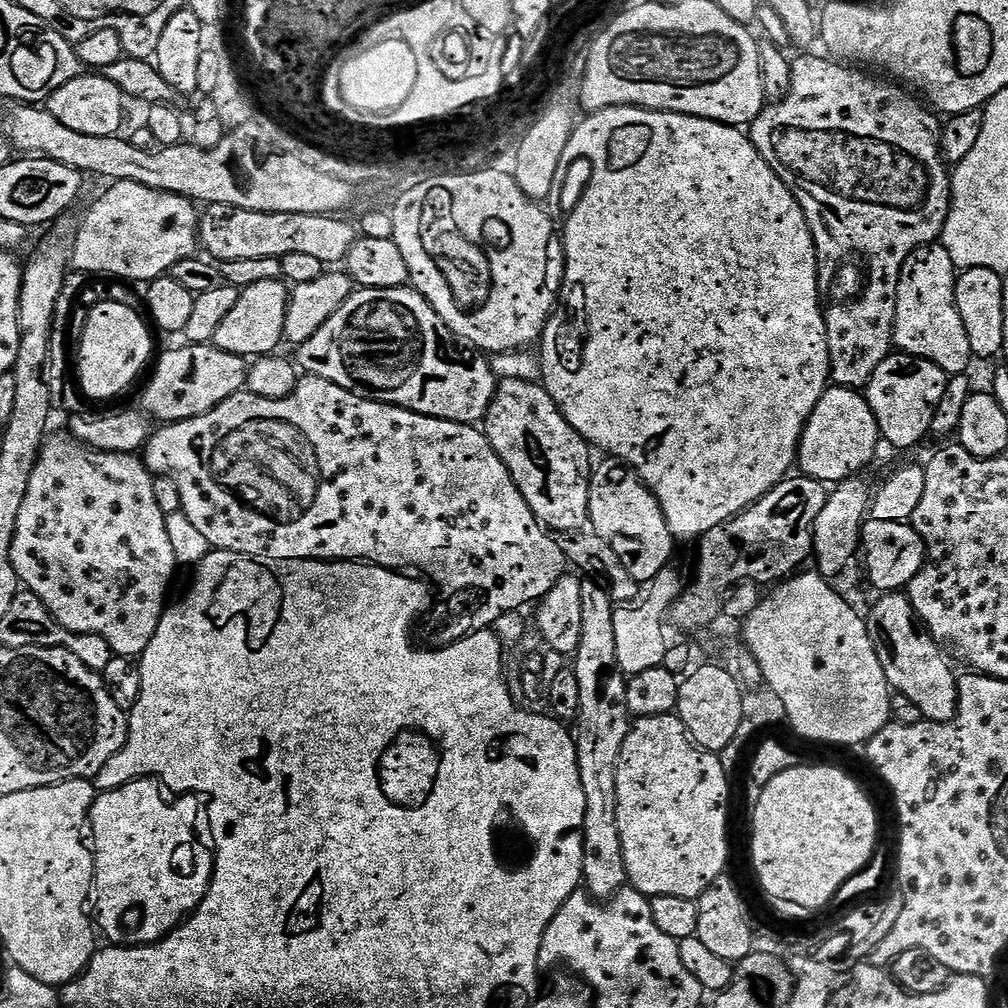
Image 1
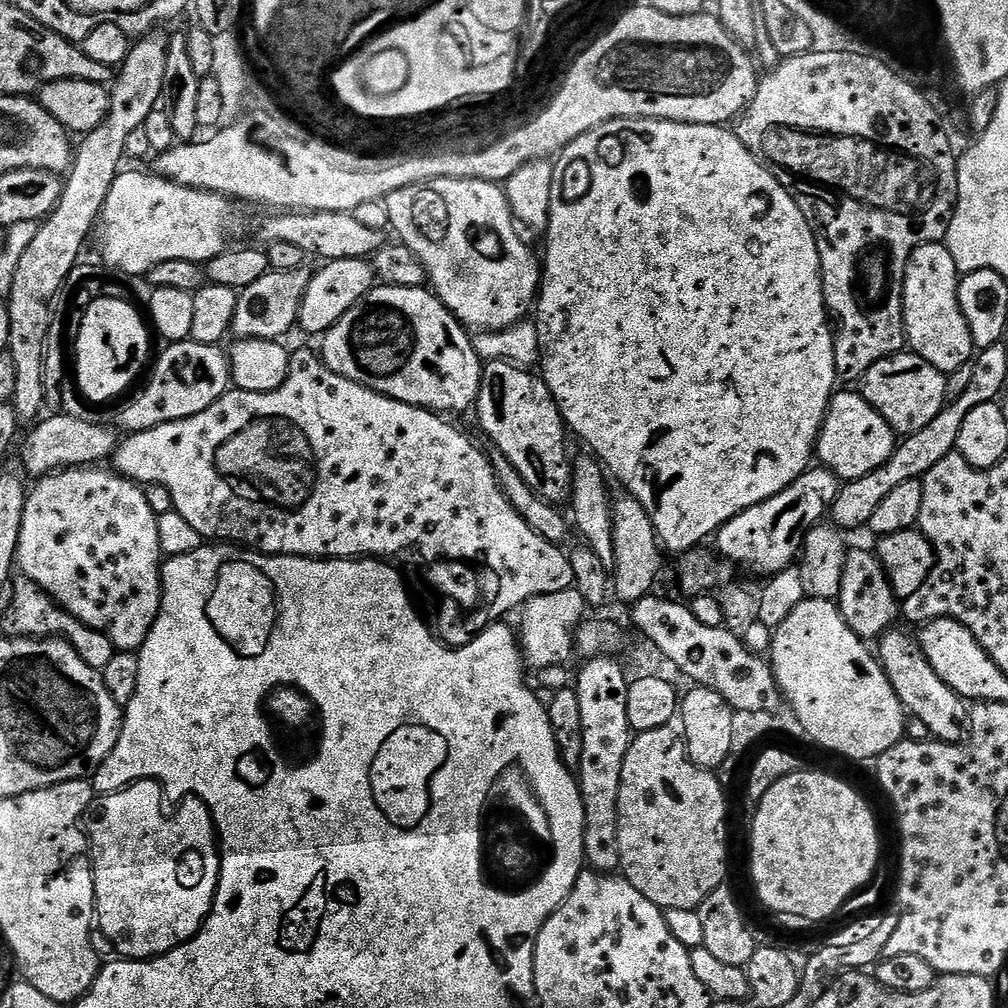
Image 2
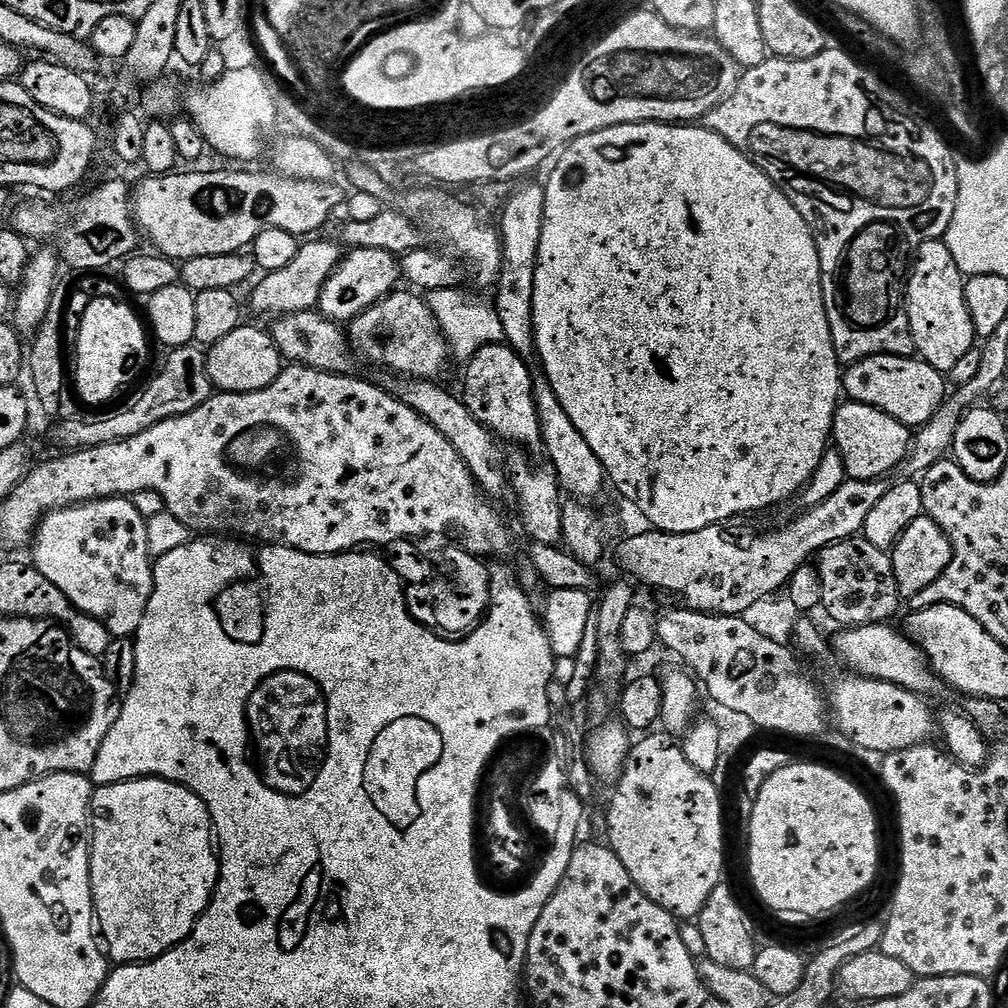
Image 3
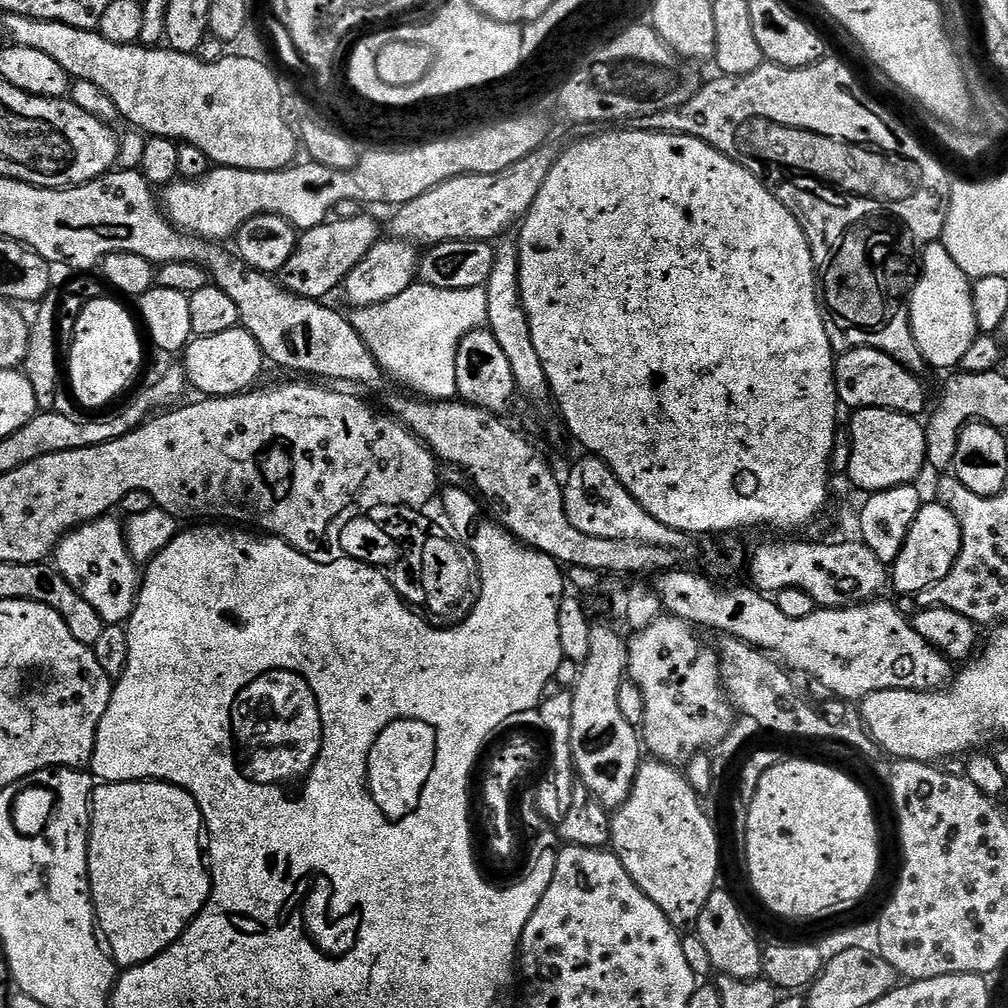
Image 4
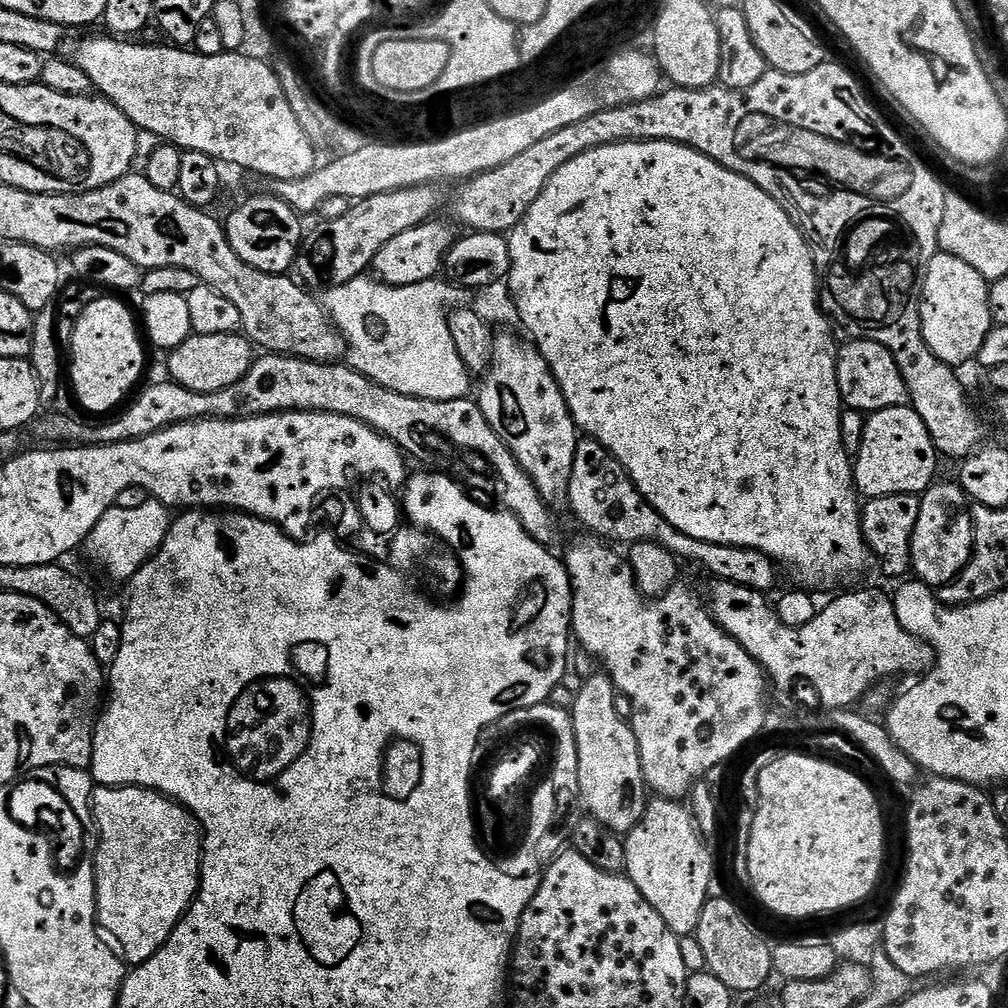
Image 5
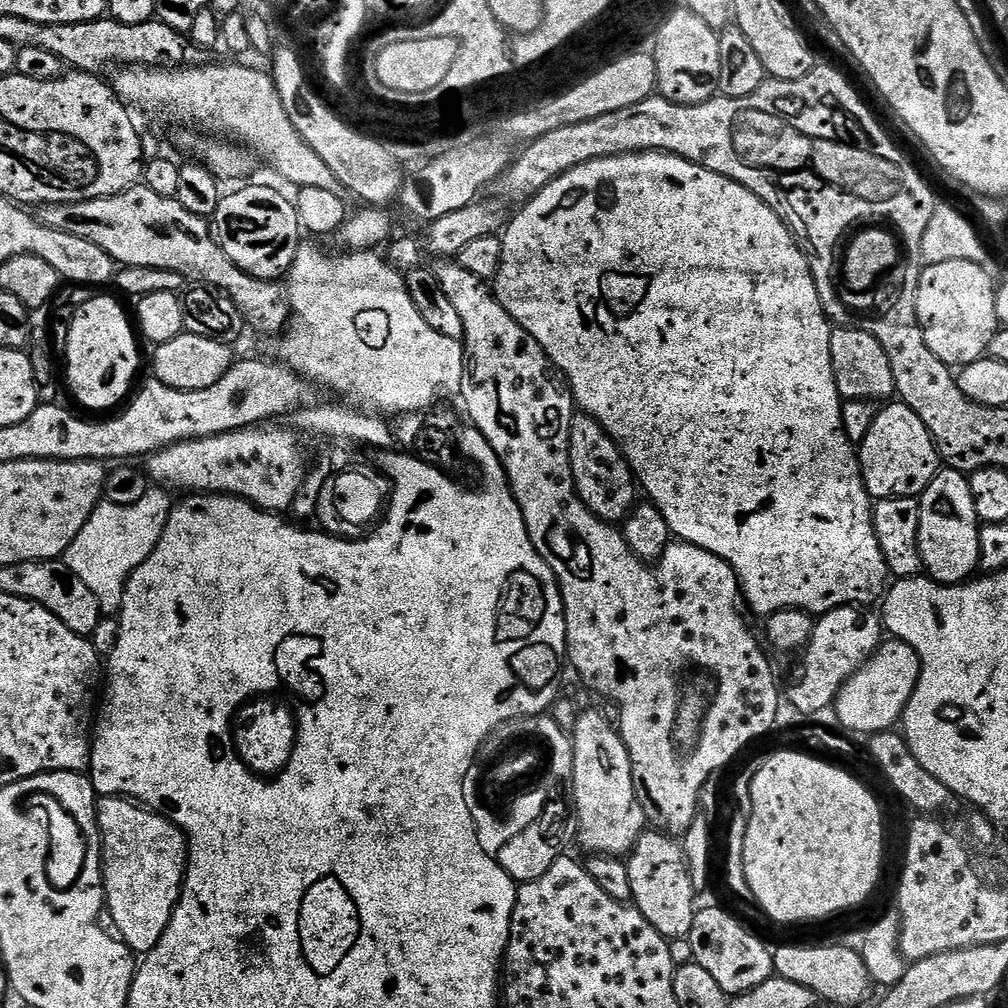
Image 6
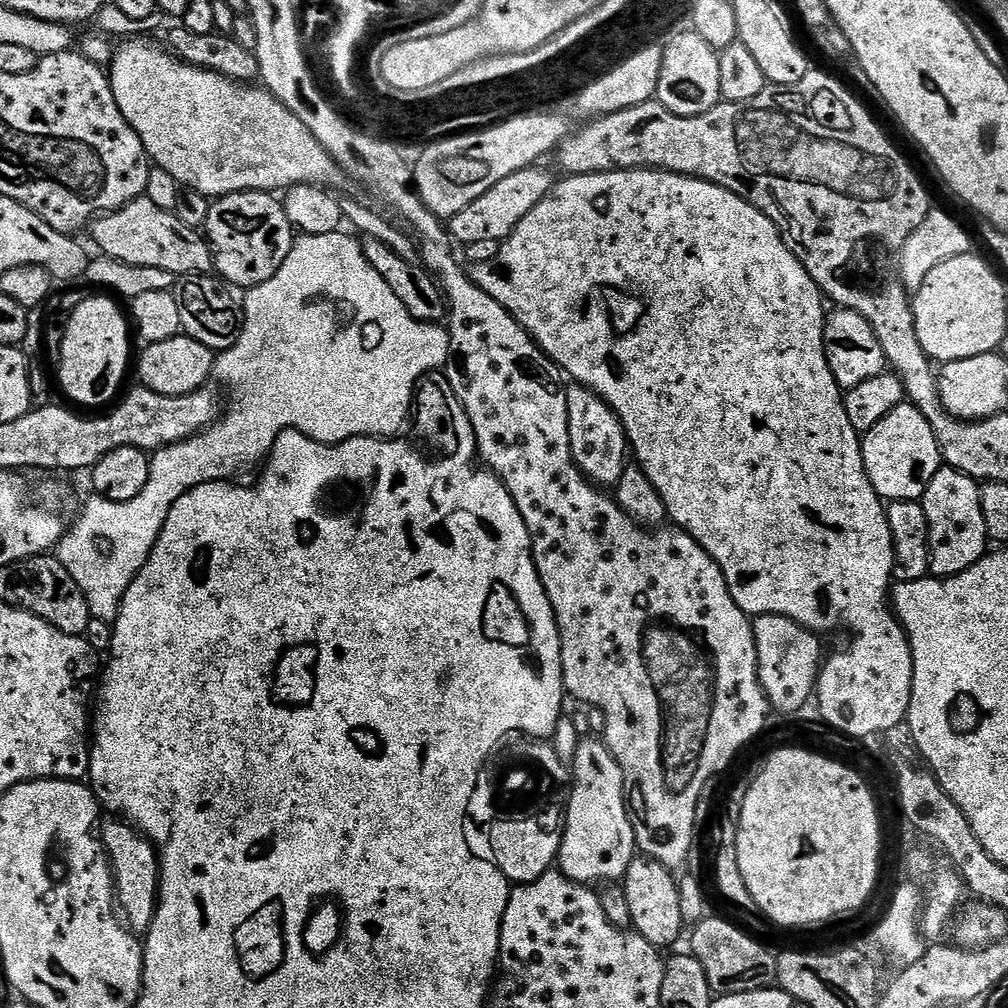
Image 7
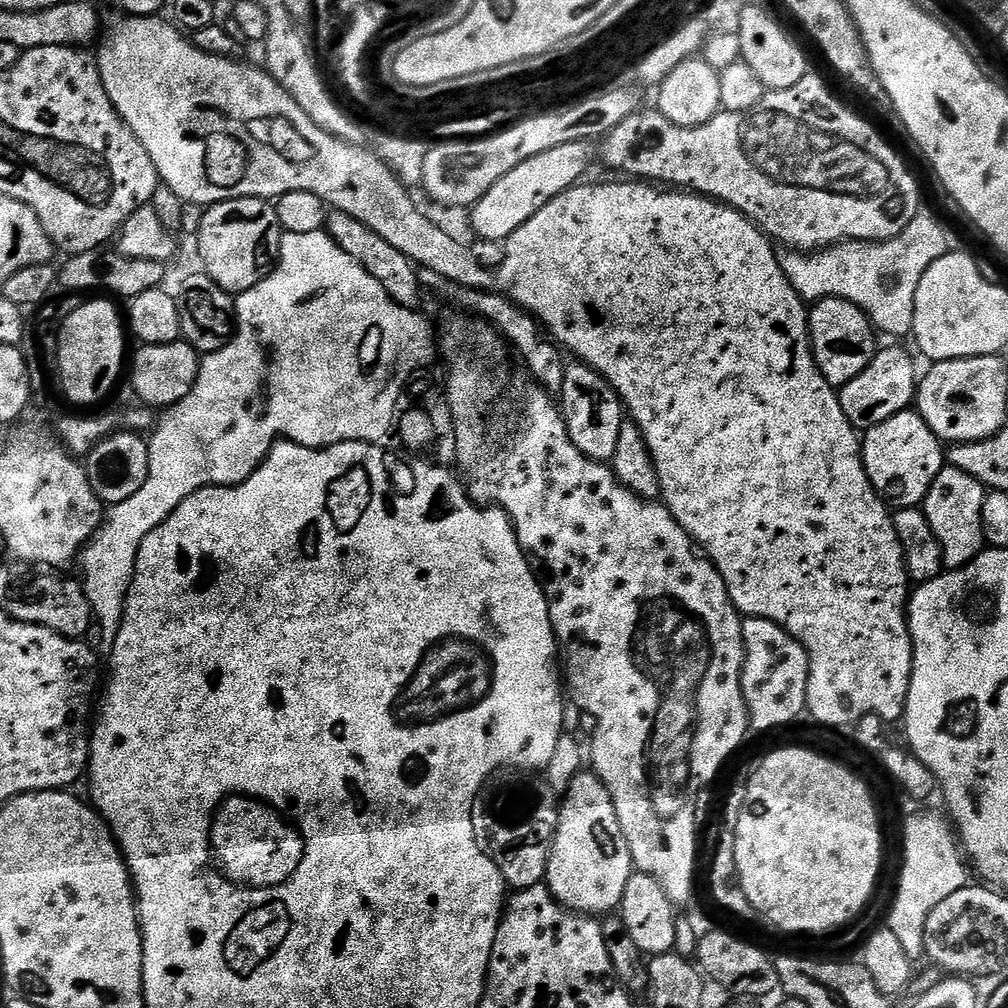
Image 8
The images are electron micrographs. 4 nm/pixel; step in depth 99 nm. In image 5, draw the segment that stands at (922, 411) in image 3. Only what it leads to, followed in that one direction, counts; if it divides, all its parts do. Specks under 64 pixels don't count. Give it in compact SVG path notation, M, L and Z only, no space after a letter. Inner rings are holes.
M852 338L848 345L841 347L836 354L838 390L845 409L861 414L881 412L887 408L902 408L909 403L906 382L898 370L898 362L882 346L873 340Z

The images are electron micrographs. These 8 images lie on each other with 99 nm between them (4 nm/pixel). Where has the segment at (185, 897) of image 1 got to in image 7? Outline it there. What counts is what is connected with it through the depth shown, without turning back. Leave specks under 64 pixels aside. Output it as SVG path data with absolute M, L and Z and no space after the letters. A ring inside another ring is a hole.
M112 818L102 828L102 843L114 877L114 900L133 933L147 933L156 917L156 902L160 894L160 858L158 849L147 836L120 818Z

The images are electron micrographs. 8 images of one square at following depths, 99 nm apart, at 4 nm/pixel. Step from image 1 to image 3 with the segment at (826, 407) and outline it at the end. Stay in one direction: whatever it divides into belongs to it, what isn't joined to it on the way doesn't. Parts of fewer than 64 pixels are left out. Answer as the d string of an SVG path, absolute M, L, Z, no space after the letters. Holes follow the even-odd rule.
M855 402L841 403L832 423L834 448L844 459L844 471L849 480L876 480L895 473L897 466L908 456L912 437L913 433L905 424L890 414Z

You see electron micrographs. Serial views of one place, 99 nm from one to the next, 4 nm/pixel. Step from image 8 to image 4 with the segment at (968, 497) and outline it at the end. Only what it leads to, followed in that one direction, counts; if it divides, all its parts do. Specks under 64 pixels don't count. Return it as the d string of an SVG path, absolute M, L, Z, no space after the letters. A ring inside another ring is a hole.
M939 502L921 503L918 518L914 518L914 526L910 526L910 534L902 546L902 554L890 565L890 584L904 596L915 597L927 592L954 566L958 554L962 550L962 530L958 518L945 504Z

